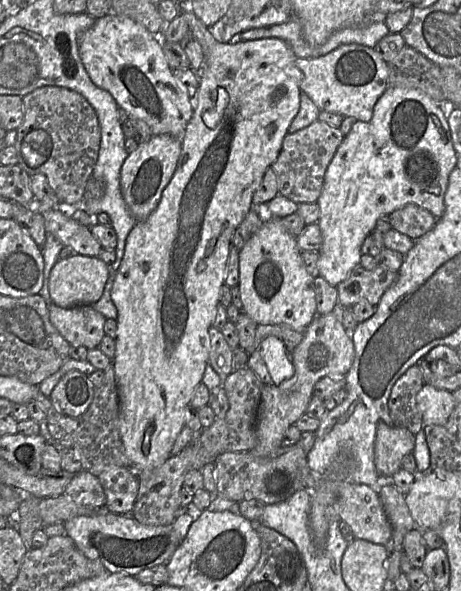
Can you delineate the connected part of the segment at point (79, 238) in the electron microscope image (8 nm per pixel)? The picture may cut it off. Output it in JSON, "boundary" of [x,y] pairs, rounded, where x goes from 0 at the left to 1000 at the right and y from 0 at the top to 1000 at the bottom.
{"boundary":[[[121,352],[93,362],[100,393],[124,401],[137,416],[150,416],[176,431],[215,431],[221,416],[200,398],[195,384],[158,371],[143,354]]]}

